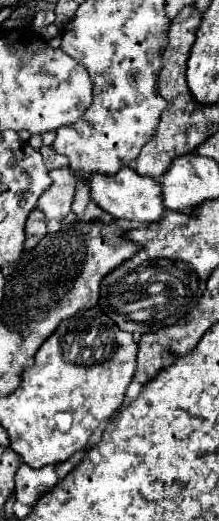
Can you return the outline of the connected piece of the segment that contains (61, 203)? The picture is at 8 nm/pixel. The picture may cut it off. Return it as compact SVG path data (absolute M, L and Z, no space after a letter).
M60 168L50 172L52 184L44 190L44 194L38 200L38 208L46 214L48 220L56 218L62 220L70 214L70 206L74 202L74 192L76 192L76 176L72 174L70 168Z

